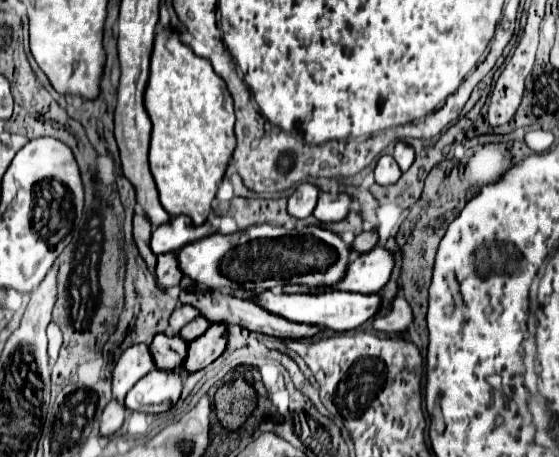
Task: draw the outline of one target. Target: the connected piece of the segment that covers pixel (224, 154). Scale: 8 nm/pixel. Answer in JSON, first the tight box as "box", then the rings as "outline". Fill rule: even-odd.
{"box":[145,24,235,224],"outline":[[[161,24],[155,34],[151,54],[151,70],[145,88],[145,110],[153,124],[149,164],[163,208],[171,216],[185,214],[193,220],[193,224],[203,224],[211,212],[211,200],[215,198],[217,182],[223,178],[235,148],[233,100],[231,94],[227,92],[227,86],[223,84],[223,78],[217,76],[215,70],[211,68],[211,62],[199,58],[189,46],[185,46],[177,30],[163,28]]]}

